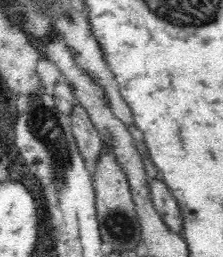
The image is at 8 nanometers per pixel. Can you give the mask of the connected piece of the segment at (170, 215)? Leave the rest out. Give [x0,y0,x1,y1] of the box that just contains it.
[149,178,184,236]

